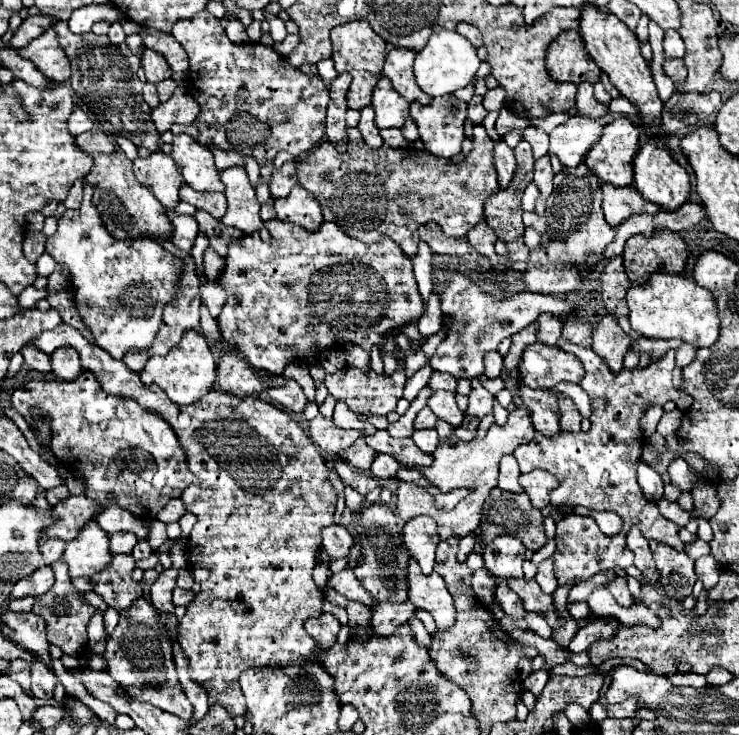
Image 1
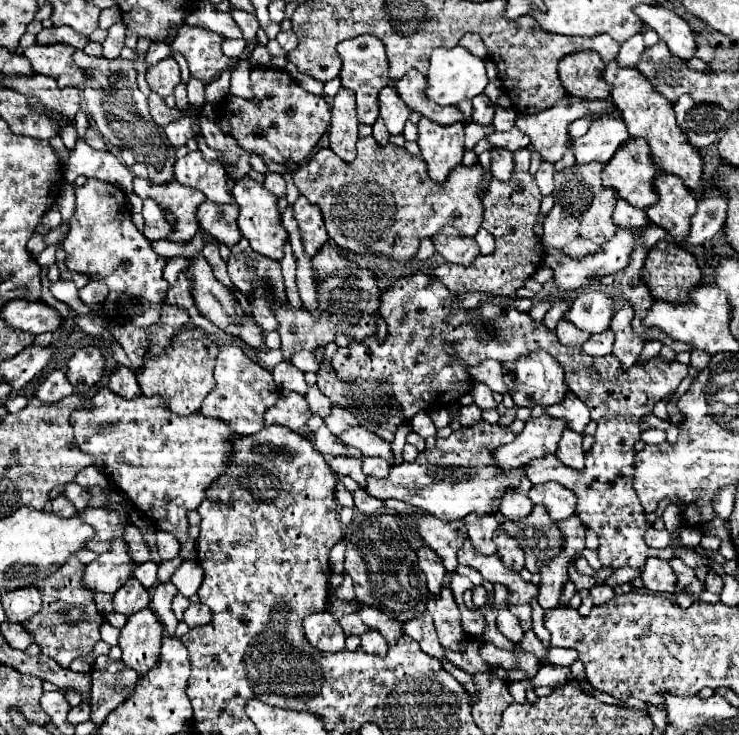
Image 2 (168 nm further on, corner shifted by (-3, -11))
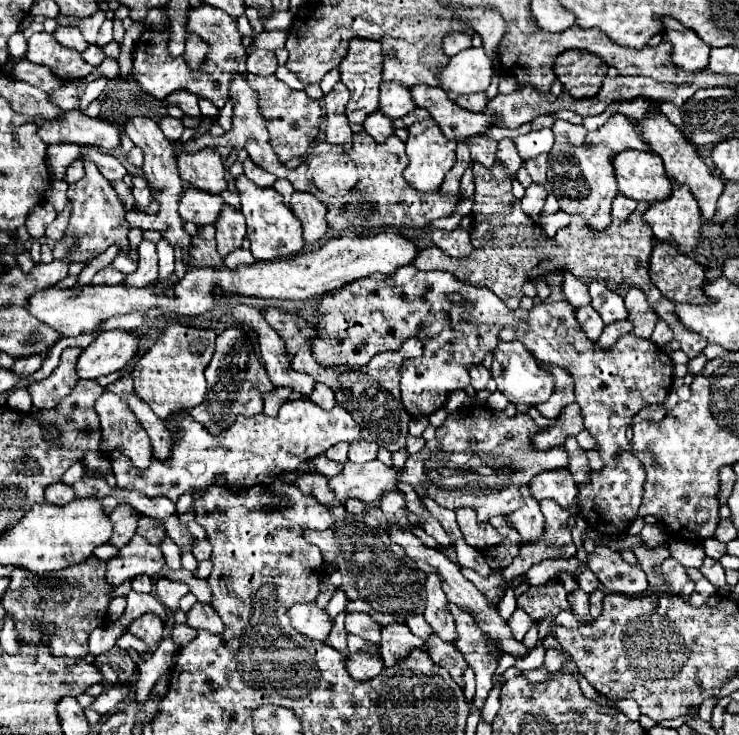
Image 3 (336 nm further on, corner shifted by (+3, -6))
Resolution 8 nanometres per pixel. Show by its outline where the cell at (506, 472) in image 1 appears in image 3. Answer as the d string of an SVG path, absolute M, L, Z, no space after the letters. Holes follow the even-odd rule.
M527 486L521 488L521 494L525 498L525 504L519 510L515 510L513 514L509 514L509 522L521 534L521 544L537 542L543 536L545 520L539 510L539 502L535 498L531 498L531 492Z

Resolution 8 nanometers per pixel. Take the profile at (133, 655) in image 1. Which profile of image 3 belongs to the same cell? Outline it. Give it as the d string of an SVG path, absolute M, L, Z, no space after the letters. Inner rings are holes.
M143 614L139 620L135 620L129 626L129 632L141 638L147 646L157 646L159 640L163 638L165 624L157 614Z

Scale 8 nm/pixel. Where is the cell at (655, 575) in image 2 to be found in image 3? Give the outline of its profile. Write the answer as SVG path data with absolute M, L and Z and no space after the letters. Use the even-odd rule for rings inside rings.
M667 558L661 564L663 570L663 578L665 578L665 592L669 594L677 594L677 596L689 596L693 592L693 582L687 576L685 566L681 566L675 558Z

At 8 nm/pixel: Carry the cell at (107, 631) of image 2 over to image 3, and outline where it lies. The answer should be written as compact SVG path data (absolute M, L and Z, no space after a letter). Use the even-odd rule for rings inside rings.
M128 632L117 639L116 645L122 649L134 649L139 654L144 654L149 650L147 645L141 639Z

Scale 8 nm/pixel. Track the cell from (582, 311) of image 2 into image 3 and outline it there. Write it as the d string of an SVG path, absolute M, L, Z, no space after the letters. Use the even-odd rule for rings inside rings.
M591 282L589 292L591 292L591 298L593 298L591 306L597 310L597 314L601 316L601 320L605 324L611 324L611 322L617 322L617 320L627 320L627 308L625 308L625 302L619 294L611 292L601 282Z

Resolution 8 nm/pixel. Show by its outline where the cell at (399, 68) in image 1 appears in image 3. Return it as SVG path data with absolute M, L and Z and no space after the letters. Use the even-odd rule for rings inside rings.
M413 86L411 96L419 108L431 112L439 128L449 140L467 138L467 136L481 136L491 126L497 124L497 118L491 110L483 112L467 112L459 108L441 88L431 86Z

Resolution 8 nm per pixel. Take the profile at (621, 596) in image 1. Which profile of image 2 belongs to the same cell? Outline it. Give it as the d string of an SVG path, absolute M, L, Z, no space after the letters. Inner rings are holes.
M605 583L591 589L591 597L593 597L593 603L595 603L595 605L601 605L603 601L609 601L613 595L615 595L613 587L609 587L609 585L605 585Z

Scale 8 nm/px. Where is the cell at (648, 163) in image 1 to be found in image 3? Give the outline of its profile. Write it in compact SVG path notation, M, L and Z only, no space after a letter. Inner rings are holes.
M675 186L667 200L651 204L643 220L651 226L657 240L671 242L683 254L693 252L699 244L703 220L697 200L687 186Z

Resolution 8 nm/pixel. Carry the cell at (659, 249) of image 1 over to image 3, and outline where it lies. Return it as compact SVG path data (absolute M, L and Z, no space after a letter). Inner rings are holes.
M667 242L655 244L651 254L649 276L651 282L659 288L659 292L673 302L687 304L713 302L703 292L705 284L703 268Z

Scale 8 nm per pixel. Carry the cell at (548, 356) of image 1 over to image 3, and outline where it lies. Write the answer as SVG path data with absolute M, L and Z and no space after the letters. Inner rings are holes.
M499 342L499 346L493 350L491 376L497 382L497 390L513 404L535 406L553 394L553 374L535 356L531 356L531 352L521 342Z

